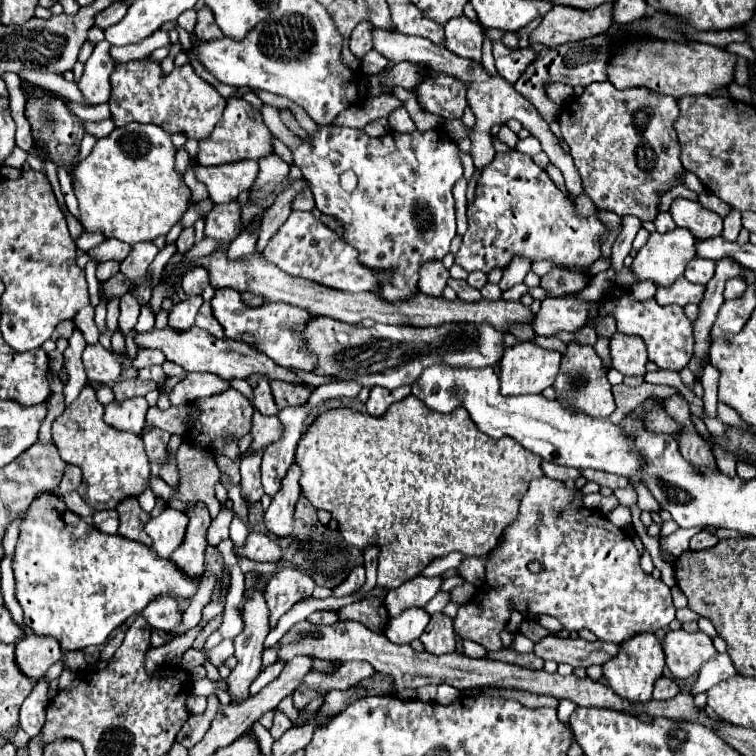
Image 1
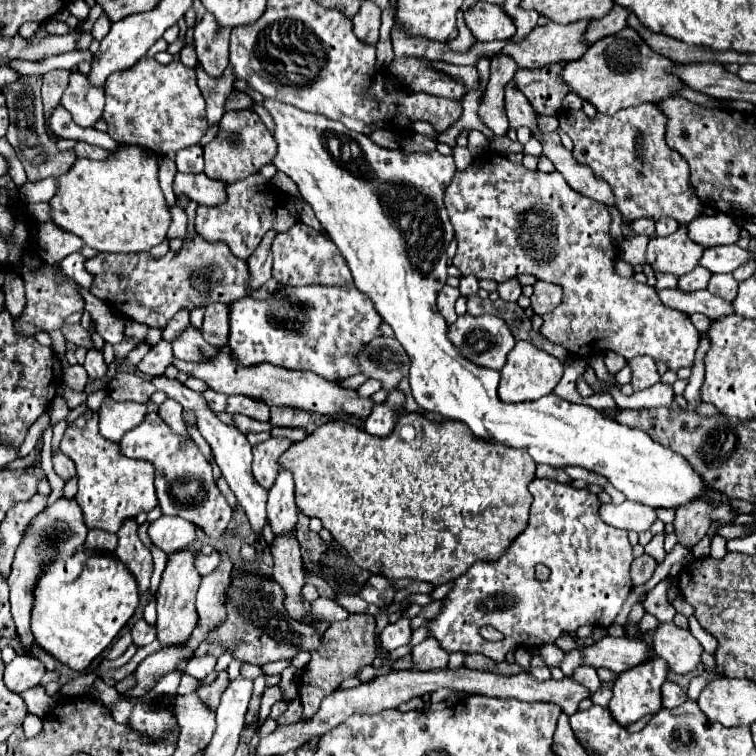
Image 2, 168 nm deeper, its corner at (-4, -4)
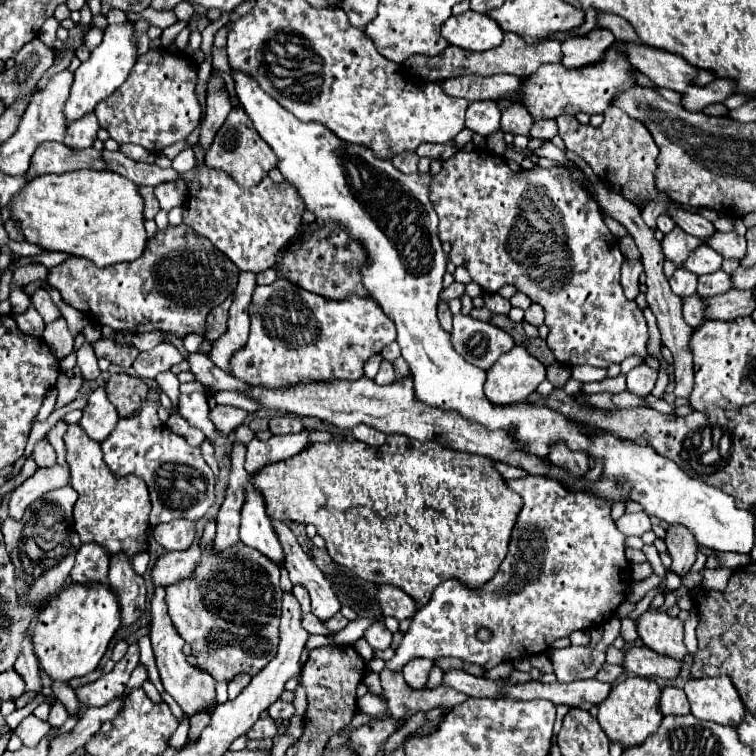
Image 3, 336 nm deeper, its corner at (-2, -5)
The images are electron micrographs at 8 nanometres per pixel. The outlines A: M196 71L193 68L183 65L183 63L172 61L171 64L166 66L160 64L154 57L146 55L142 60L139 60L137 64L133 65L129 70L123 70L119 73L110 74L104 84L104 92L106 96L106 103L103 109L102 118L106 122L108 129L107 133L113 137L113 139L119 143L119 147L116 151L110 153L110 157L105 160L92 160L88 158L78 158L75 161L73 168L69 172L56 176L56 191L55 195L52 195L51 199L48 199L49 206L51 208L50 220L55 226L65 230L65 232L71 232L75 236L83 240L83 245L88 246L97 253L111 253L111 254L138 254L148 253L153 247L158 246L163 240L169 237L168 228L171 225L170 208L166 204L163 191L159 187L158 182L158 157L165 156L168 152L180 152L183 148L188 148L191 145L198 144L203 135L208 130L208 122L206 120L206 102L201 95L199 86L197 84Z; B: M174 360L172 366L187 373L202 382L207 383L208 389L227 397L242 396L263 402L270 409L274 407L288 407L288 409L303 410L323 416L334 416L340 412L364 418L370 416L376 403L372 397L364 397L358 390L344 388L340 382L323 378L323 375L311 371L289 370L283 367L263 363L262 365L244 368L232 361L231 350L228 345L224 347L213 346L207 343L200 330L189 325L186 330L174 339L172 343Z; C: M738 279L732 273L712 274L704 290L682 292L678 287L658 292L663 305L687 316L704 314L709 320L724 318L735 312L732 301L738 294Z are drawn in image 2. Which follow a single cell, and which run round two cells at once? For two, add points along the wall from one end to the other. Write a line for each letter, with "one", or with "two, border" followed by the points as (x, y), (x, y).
A: two, border (120, 145), (136, 144), (149, 149), (157, 157)
B: two, border (220, 347), (213, 358), (202, 361), (174, 359)
C: two, border (706, 289), (714, 295), (731, 302)

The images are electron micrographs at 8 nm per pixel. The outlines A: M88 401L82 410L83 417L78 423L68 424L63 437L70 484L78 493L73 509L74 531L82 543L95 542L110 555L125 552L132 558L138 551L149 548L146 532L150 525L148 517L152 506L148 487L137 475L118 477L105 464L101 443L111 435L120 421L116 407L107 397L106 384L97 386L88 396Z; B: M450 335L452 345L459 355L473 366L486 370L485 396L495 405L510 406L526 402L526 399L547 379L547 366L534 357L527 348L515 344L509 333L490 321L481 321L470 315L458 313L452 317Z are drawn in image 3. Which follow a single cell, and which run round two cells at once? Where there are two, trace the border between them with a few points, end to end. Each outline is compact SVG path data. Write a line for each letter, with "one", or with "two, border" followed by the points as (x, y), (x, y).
A: two, border (78, 422), (84, 432), (100, 444)
B: two, border (516, 344), (504, 352), (486, 370)

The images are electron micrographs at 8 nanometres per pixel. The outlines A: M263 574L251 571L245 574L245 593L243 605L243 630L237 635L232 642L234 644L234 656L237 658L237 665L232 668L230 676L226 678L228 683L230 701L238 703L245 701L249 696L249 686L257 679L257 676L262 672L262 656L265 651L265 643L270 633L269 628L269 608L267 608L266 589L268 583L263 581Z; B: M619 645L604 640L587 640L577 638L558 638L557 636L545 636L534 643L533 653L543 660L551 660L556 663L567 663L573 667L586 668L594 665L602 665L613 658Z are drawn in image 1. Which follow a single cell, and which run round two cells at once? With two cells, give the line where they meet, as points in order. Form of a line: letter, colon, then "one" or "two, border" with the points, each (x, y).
A: one
B: one

